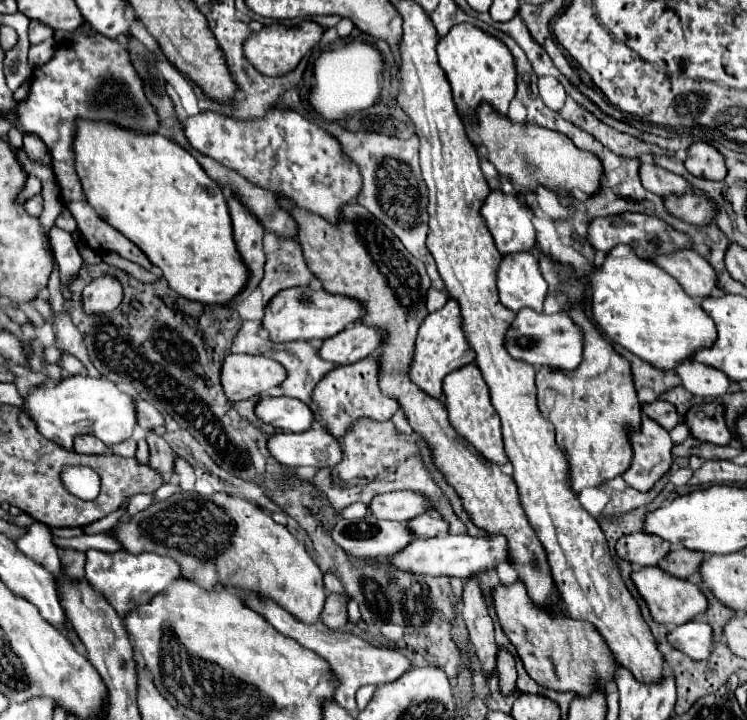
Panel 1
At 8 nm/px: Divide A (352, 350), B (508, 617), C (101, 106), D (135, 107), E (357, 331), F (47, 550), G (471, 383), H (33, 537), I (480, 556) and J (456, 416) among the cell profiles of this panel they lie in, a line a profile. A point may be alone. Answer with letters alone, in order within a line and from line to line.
A E
B
C D
F H
G J
I

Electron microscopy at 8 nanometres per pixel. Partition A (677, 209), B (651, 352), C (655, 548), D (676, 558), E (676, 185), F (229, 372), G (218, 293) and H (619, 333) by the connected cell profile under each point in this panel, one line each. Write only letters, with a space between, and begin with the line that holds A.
A
B H
C
D
E
F
G

